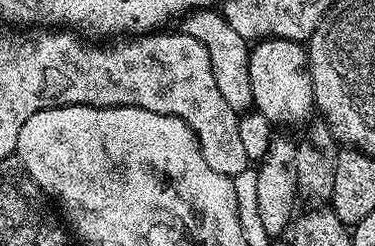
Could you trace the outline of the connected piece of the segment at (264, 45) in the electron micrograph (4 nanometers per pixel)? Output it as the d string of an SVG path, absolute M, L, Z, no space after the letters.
M257 40L251 45L250 86L253 107L273 125L305 123L314 110L313 78L308 65L308 50L298 40Z

